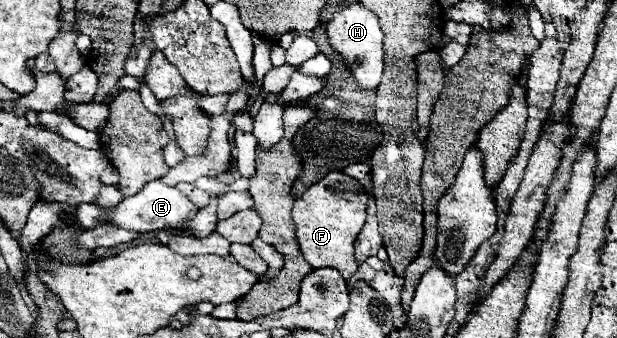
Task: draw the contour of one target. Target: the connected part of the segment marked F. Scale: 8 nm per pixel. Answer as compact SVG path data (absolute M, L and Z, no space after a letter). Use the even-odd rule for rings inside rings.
M328 172L322 180L312 184L300 198L294 200L292 220L300 250L312 268L336 268L344 280L356 272L358 264L354 258L354 242L366 220L366 190L364 186L342 174Z

